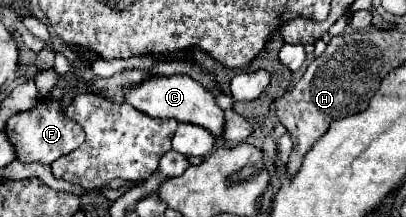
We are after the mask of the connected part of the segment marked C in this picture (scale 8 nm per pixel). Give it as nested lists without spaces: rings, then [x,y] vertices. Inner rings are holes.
[[[187,75],[151,77],[151,79],[143,81],[141,85],[135,85],[127,93],[125,101],[155,119],[175,119],[179,123],[199,125],[199,127],[207,129],[213,137],[221,137],[223,129],[225,129],[225,115],[223,115],[223,109],[217,105],[215,97],[203,85],[199,85],[195,79],[191,79]]]

